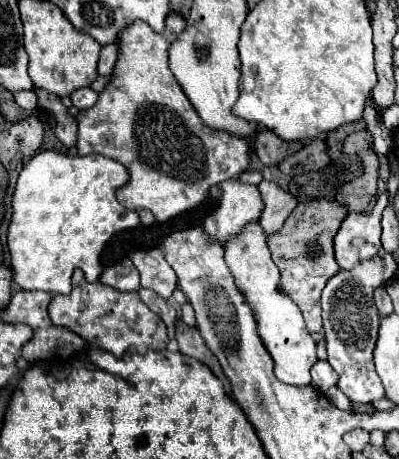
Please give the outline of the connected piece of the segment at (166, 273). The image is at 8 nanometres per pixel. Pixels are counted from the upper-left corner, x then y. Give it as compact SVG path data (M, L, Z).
M154 247L154 249L144 249L144 251L134 251L130 253L132 263L140 271L140 285L154 289L162 299L170 299L174 289L178 287L178 277L174 269L166 263L164 253Z

